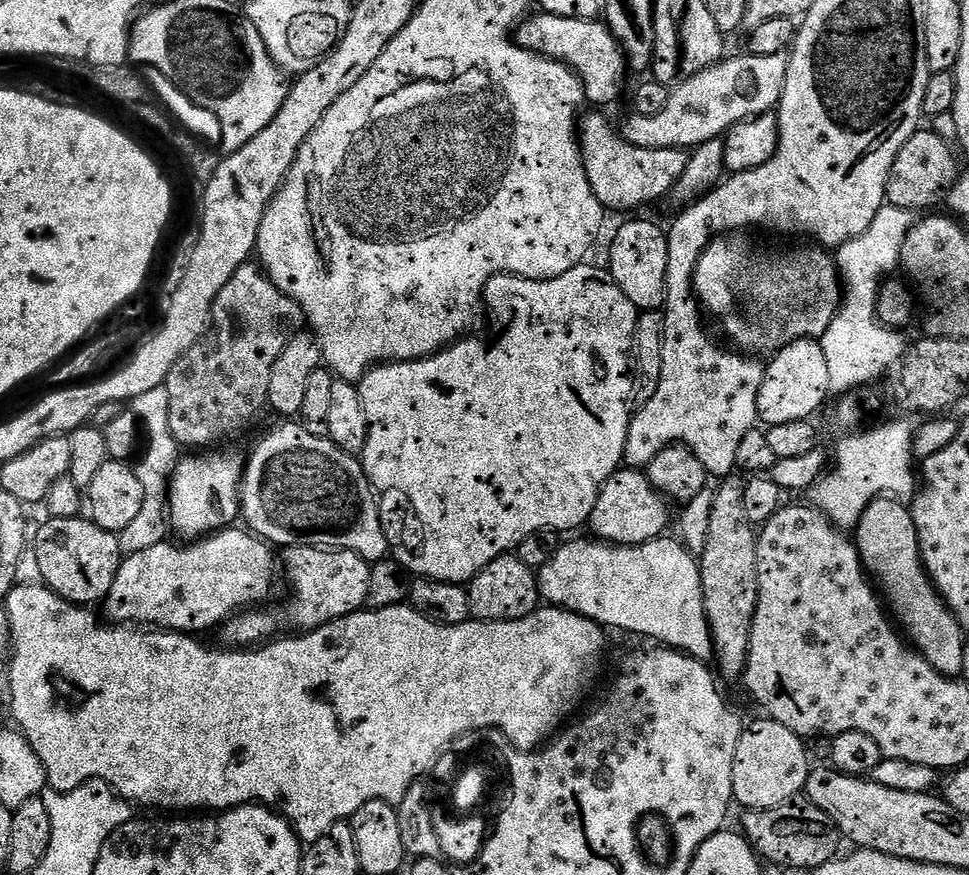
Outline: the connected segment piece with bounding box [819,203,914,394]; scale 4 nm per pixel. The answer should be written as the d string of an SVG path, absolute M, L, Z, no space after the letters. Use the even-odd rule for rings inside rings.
M890 203L874 214L874 222L862 230L854 238L835 249L834 259L836 268L840 271L840 282L842 285L842 299L840 309L834 314L834 322L826 330L824 336L819 337L822 346L822 354L826 354L826 367L830 370L830 382L832 392L843 394L859 389L861 386L871 385L871 380L876 380L884 371L895 369L900 363L906 351L904 344L904 332L890 328L880 321L876 315L876 303L880 297L880 286L885 279L893 275L892 271L900 268L900 255L902 254L902 242L906 242L906 234L914 223L914 212L910 208L899 208Z

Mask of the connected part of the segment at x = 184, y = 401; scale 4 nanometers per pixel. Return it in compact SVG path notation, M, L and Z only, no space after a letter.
M259 263L243 264L222 286L222 294L212 307L212 323L208 333L198 341L182 358L178 366L170 370L167 389L170 398L170 430L177 445L188 447L188 450L208 450L219 440L240 432L260 411L265 411L270 390L270 370L278 362L278 354L286 350L286 342L299 332L305 331L306 317L298 302L288 297L277 284L268 279L267 271Z

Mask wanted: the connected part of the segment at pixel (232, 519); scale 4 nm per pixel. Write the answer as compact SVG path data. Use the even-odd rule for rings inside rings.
M208 450L203 454L188 454L181 459L172 472L168 493L170 528L177 537L191 542L211 536L237 523L241 515L240 481L244 479L245 461L236 452Z

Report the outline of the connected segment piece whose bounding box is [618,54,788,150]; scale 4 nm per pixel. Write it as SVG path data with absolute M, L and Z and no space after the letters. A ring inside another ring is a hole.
M785 54L743 55L736 56L733 60L725 58L720 63L694 74L694 78L677 84L675 88L669 91L668 101L666 107L662 109L662 114L629 115L629 120L624 125L619 125L620 135L639 148L682 148L691 150L697 148L702 142L723 137L728 129L733 128L738 122L760 116L763 112L772 112L779 105L782 90L786 86L788 56Z

